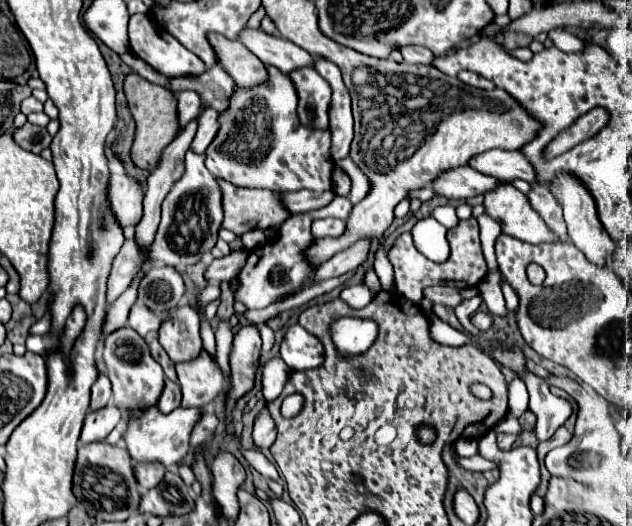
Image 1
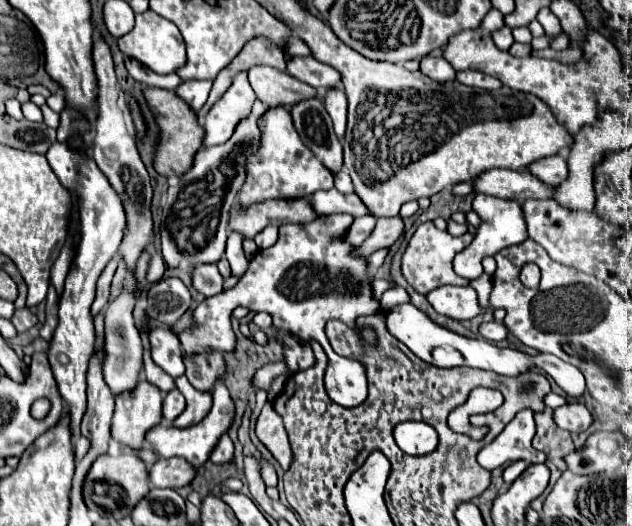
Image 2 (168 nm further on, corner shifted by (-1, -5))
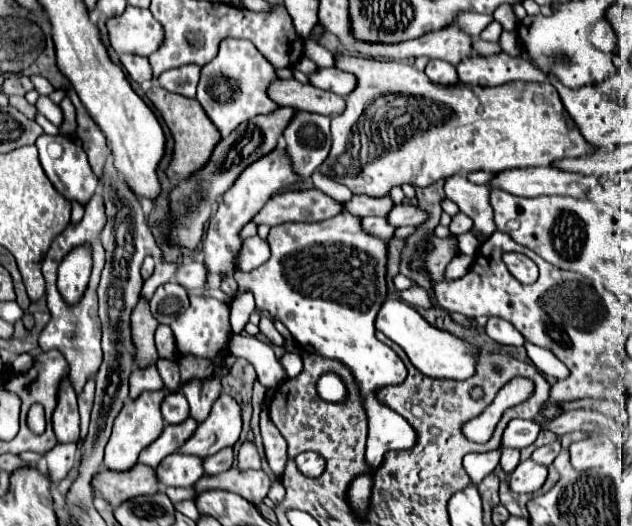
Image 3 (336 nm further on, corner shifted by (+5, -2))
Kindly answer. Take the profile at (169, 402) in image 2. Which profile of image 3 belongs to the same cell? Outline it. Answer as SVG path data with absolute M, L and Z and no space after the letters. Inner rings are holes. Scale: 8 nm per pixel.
M169 392L161 402L161 412L167 424L179 424L189 416L189 404L181 392Z

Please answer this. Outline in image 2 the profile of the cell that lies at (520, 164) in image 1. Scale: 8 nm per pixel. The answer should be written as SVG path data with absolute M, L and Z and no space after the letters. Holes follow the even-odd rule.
M553 155L547 159L539 159L535 163L529 165L529 171L533 175L537 175L539 179L543 179L549 185L559 185L567 179L569 175L569 167L567 167L567 159L563 155Z

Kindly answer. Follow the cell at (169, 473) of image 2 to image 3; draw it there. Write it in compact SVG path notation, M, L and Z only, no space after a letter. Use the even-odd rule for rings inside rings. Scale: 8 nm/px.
M173 452L167 458L161 460L161 464L155 468L157 480L163 486L193 486L205 472L203 472L203 460L189 454Z

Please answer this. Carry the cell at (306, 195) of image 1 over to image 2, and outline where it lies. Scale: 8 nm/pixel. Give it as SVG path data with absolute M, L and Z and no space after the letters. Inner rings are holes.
M337 189L331 191L317 191L311 197L313 209L319 215L333 215L333 213L349 213L353 217L363 217L367 215L367 207L365 203L353 193L353 195L343 195Z

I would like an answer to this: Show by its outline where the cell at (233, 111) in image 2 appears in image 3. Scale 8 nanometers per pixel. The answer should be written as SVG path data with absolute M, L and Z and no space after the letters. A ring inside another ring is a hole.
M225 38L219 46L219 54L209 64L205 64L205 68L201 68L197 102L205 110L207 118L215 124L221 138L225 138L241 122L257 114L267 114L277 106L265 92L269 82L273 82L275 78L275 68L249 40Z

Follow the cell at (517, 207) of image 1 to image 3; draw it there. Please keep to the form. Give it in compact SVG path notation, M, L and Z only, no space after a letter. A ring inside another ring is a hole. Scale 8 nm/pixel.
M451 176L445 182L445 194L453 200L463 214L473 220L473 228L487 240L497 232L493 220L493 206L489 202L489 186L471 184L465 176Z

